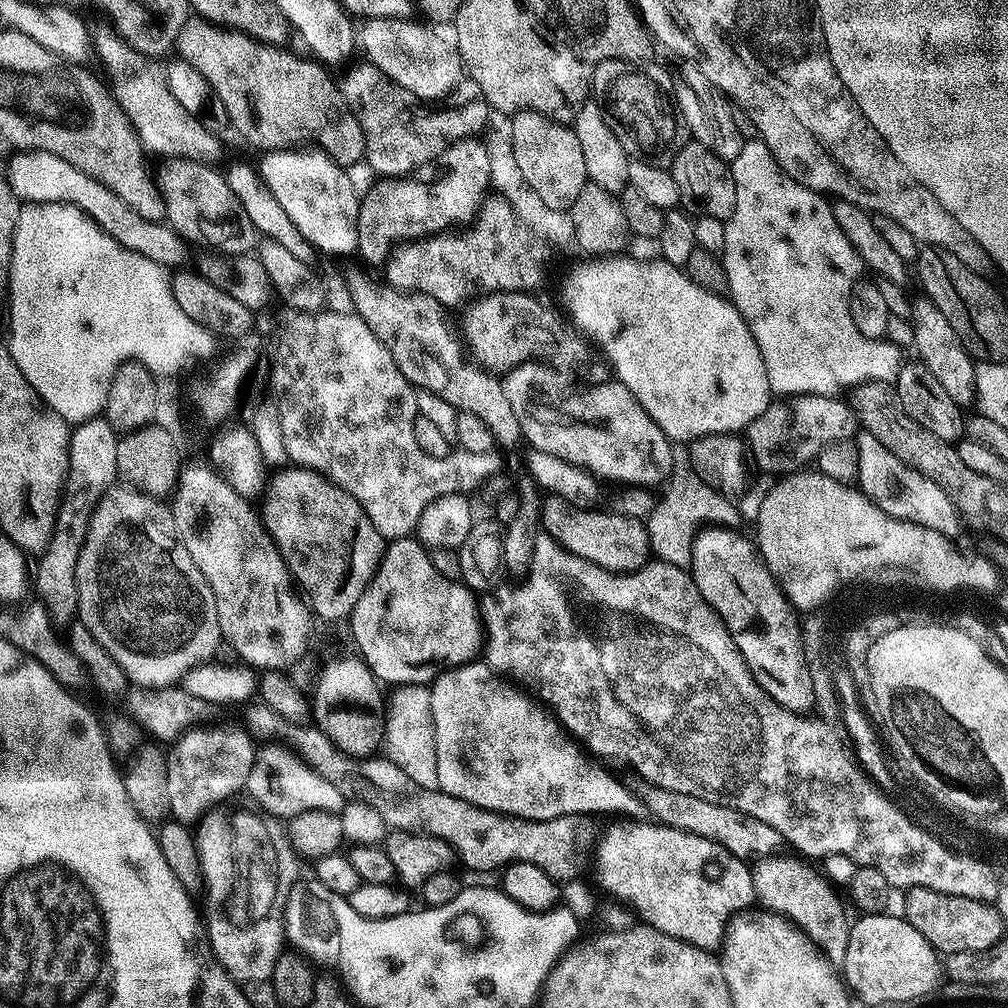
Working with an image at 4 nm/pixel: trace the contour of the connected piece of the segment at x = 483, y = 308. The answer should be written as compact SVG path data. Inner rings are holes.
M527 291L490 292L473 299L463 309L462 340L471 359L484 371L493 374L507 374L523 364L539 362L561 373L577 372L585 376L587 383L592 386L609 383L614 373L608 361L603 358L592 360L593 349L589 341L566 323L559 311L556 313L532 296L535 295Z

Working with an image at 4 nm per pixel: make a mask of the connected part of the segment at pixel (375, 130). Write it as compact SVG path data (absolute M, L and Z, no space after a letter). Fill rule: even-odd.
M370 62L356 64L344 80L339 81L340 93L358 118L364 135L364 160L380 178L404 178L424 163L435 161L456 140L467 140L483 133L488 125L490 109L482 98L468 100L457 108L429 106L410 90L398 86L382 70Z

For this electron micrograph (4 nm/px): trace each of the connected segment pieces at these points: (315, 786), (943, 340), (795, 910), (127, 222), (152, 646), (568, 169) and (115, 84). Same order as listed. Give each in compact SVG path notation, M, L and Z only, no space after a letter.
M264 746L256 753L256 761L250 770L250 778L246 785L247 795L252 795L269 817L284 816L291 818L302 814L306 810L326 810L340 814L345 806L345 798L340 792L326 782L310 765L291 748L279 746Z
M919 299L911 301L910 323L912 323L912 340L916 343L917 354L915 355L934 374L934 378L938 378L940 385L950 394L950 398L954 398L957 405L971 405L976 394L974 361L962 346L958 334L954 334L954 326L946 322L942 310L938 310L938 306L934 306L934 302L930 299Z
M768 854L751 865L756 900L767 911L776 912L801 928L813 944L833 962L846 958L846 942L850 919L844 913L845 901L811 868L807 859L799 855Z
M20 150L15 155L13 160L7 161L7 166L8 181L17 200L30 204L76 204L114 239L158 262L163 268L180 270L187 265L184 263L188 260L190 245L167 223L142 218L142 214L126 206L126 202L122 202L122 198L118 198L114 190L106 190L102 182L94 182L94 178L82 174L82 170L74 170L74 166L70 166L70 162L62 162L58 154Z
M127 486L109 488L98 502L92 515L88 534L84 539L82 554L78 558L76 581L78 582L76 611L79 623L84 624L86 630L90 630L90 634L94 634L94 638L98 638L98 642L106 650L106 654L110 654L110 658L114 658L114 662L118 662L118 666L122 666L122 670L133 685L141 688L171 688L179 685L187 672L194 670L200 664L209 663L215 657L212 655L222 648L222 637L218 626L218 606L214 606L214 594L210 590L210 582L206 582L202 570L198 570L198 566L194 566L194 558L190 558L190 550L186 550L186 546L177 536L171 507L163 499L148 496L136 488Z
M517 112L512 116L513 148L515 161L522 170L522 178L532 195L540 199L541 204L552 208L553 213L567 213L589 182L586 174L586 162L582 159L582 146L575 131L567 123L552 120L542 112Z
M103 23L91 25L90 44L94 56L104 63L110 91L130 118L140 143L149 153L164 156L160 158L216 162L220 156L220 136L209 129L199 115L190 113L174 98L165 65L136 50L111 23Z

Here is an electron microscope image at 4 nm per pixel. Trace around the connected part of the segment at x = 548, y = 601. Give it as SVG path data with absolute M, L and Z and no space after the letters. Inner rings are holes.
M542 534L534 542L534 558L522 584L524 586L520 589L497 587L494 595L488 598L493 600L483 601L482 623L486 633L486 656L488 652L486 663L493 672L503 674L521 685L533 680L537 690L540 691L539 699L593 757L613 756L616 760L625 760L647 783L657 784L659 788L666 790L674 790L678 794L694 794L694 798L706 798L706 802L742 810L742 814L750 814L750 818L758 818L758 822L766 826L774 826L781 841L785 845L793 844L797 848L793 849L801 857L845 856L846 859L853 860L851 862L853 865L878 870L882 878L886 878L886 882L896 890L929 888L938 890L942 894L954 894L962 898L981 896L984 899L992 896L995 885L988 868L983 864L972 864L972 861L953 859L953 856L949 856L943 848L937 847L928 836L921 835L921 832L912 828L912 825L905 820L902 810L887 795L882 794L880 788L865 775L864 769L850 755L846 744L844 749L839 734L826 721L811 720L811 715L791 712L789 708L783 708L778 702L774 702L774 698L770 698L770 694L766 694L766 690L762 690L762 686L758 686L734 638L730 638L722 618L718 618L718 614L708 605L706 598L702 598L698 586L692 581L689 569L653 559L637 572L627 574L607 572L596 564L570 554L554 537Z

